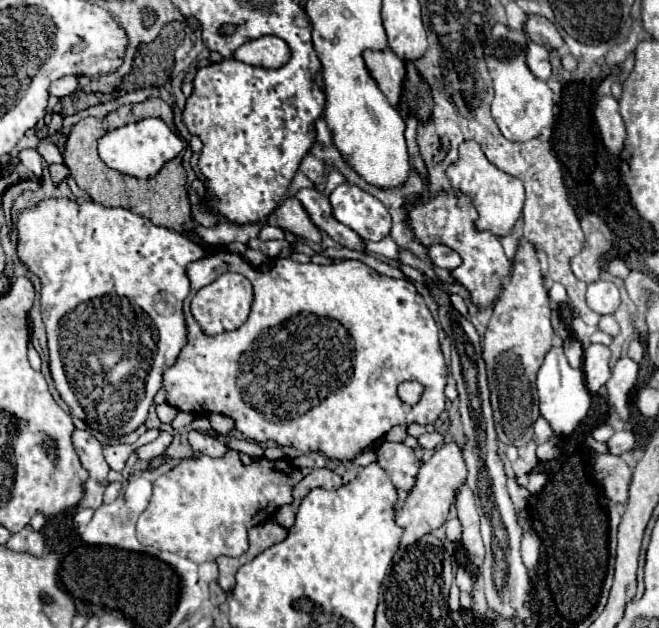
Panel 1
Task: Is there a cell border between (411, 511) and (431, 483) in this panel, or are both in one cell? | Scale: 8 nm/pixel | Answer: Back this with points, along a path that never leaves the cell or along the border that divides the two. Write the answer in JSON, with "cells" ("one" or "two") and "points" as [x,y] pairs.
{"cells":"one","points":[[424,502]]}

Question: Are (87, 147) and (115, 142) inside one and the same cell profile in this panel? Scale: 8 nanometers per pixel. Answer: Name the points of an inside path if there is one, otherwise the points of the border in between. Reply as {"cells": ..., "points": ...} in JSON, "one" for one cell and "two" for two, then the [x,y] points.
{"cells":"two","points":[[107,132],[102,137],[99,137],[98,140],[99,157],[101,157],[107,167],[115,169],[115,171],[119,171],[123,175],[135,177]]}

